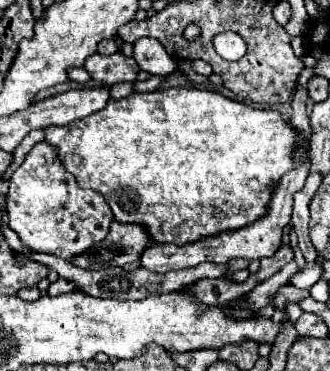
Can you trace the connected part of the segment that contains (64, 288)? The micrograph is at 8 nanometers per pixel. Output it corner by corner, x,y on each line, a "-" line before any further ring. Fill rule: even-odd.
58,278
54,284
50,284
48,294
50,294
50,296
58,296
58,294
64,294
64,292
70,292
70,290
78,290
76,284
72,284
72,282
64,280
64,278

